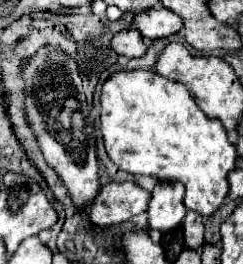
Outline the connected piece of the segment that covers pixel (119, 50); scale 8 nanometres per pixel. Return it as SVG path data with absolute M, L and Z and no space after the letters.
M129 27L129 29L123 29L119 31L113 39L111 39L111 49L117 53L117 55L123 55L127 59L133 59L133 57L141 57L145 53L145 43L141 39L141 33L135 29L135 27Z

